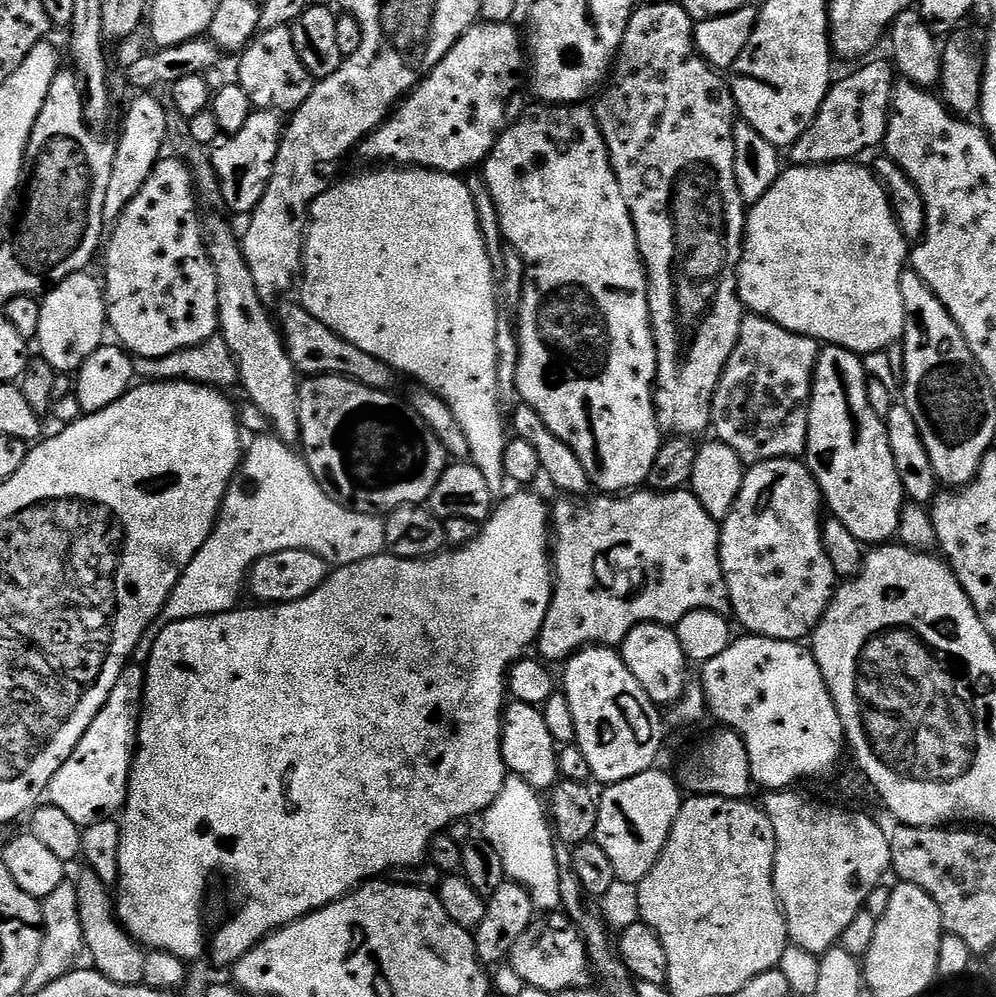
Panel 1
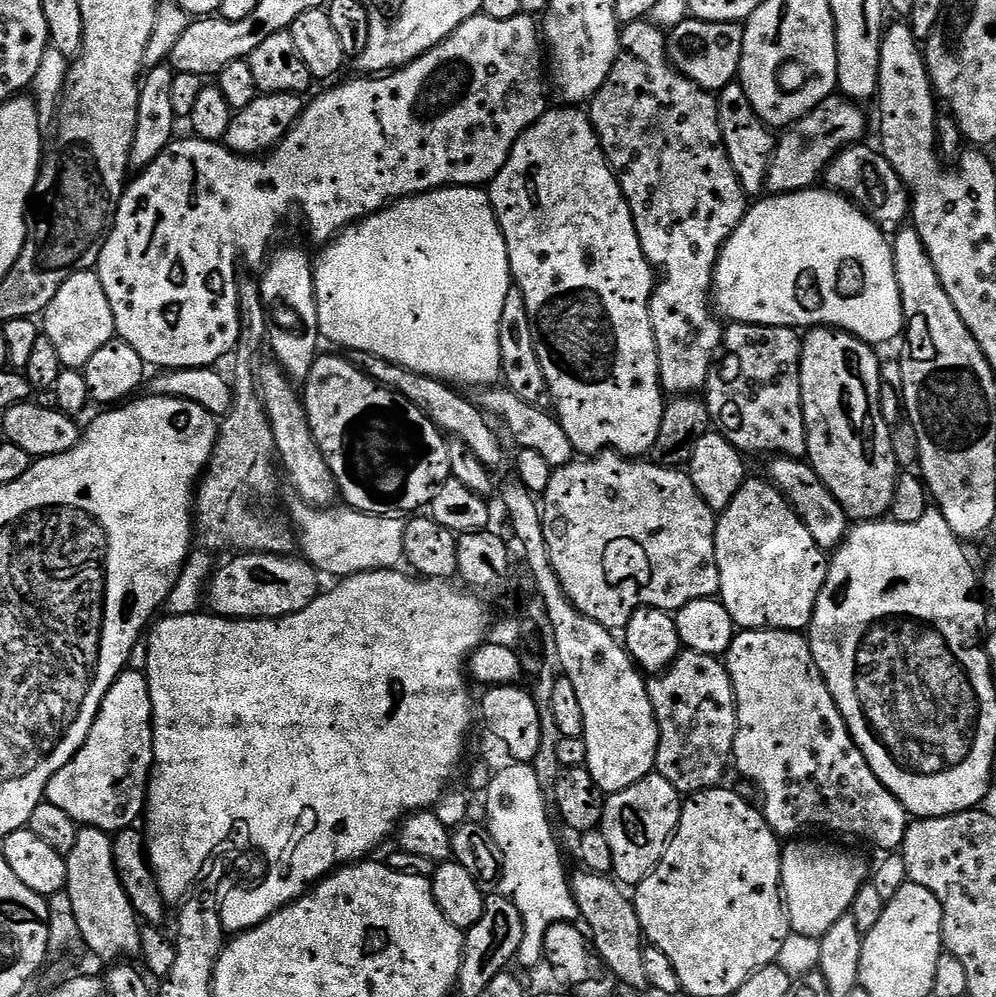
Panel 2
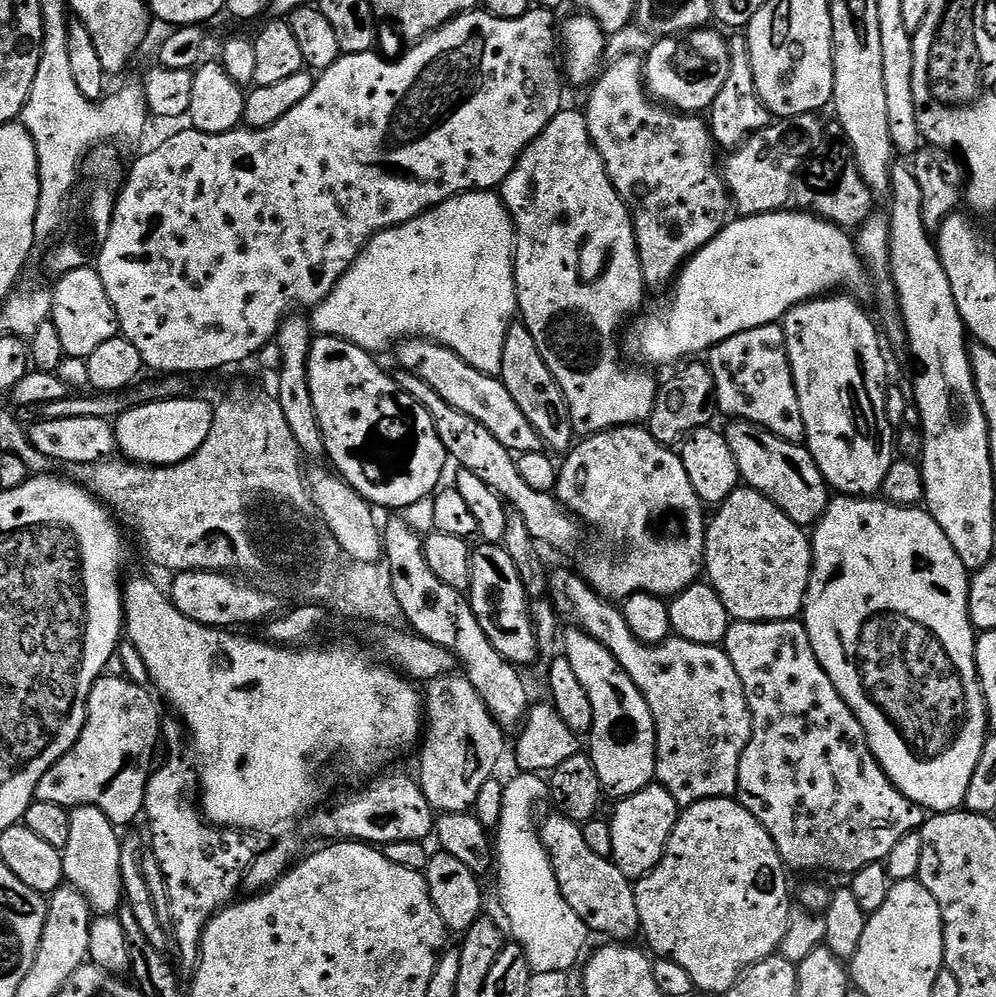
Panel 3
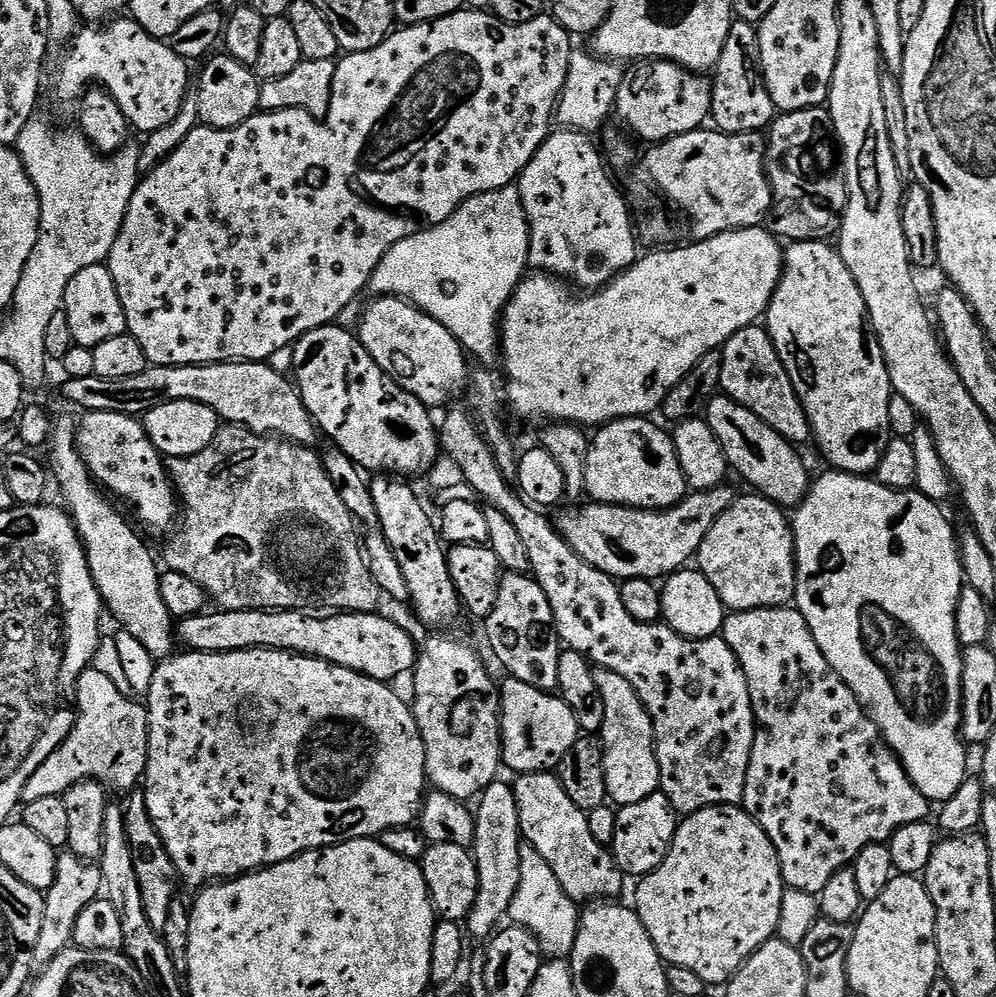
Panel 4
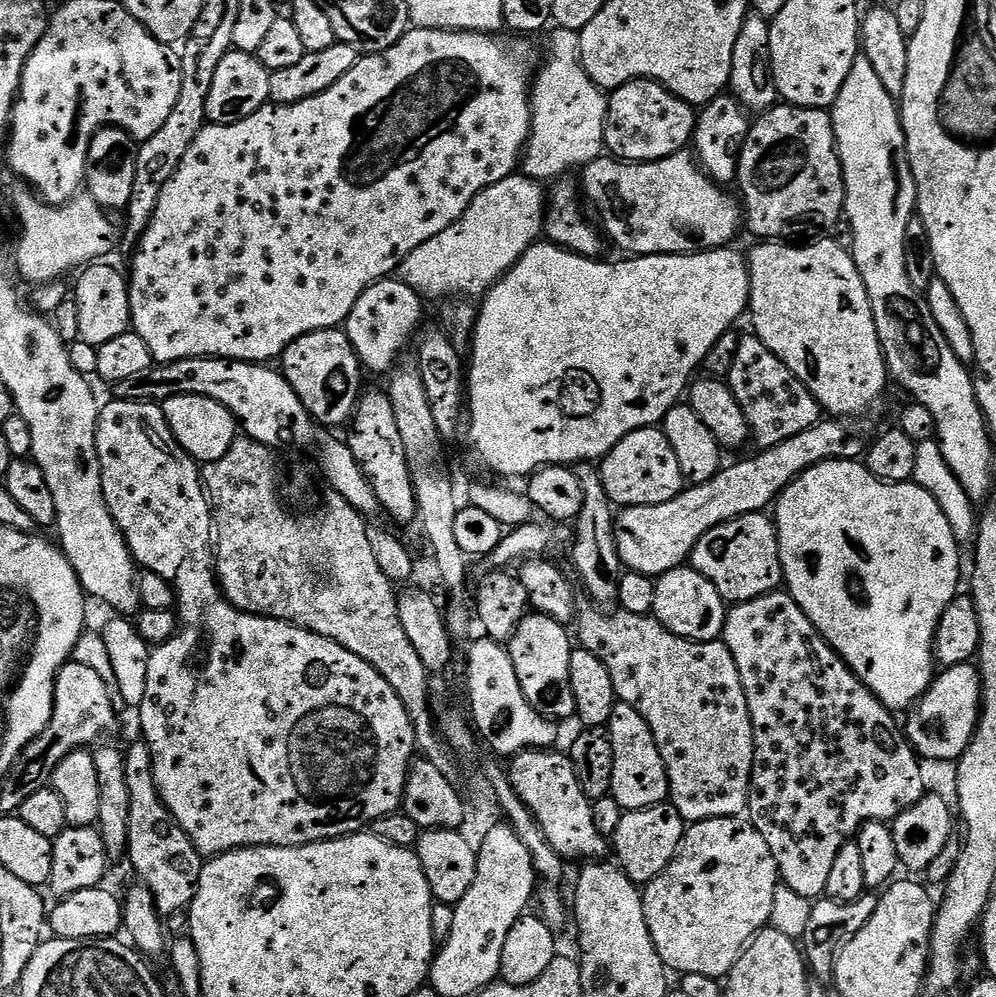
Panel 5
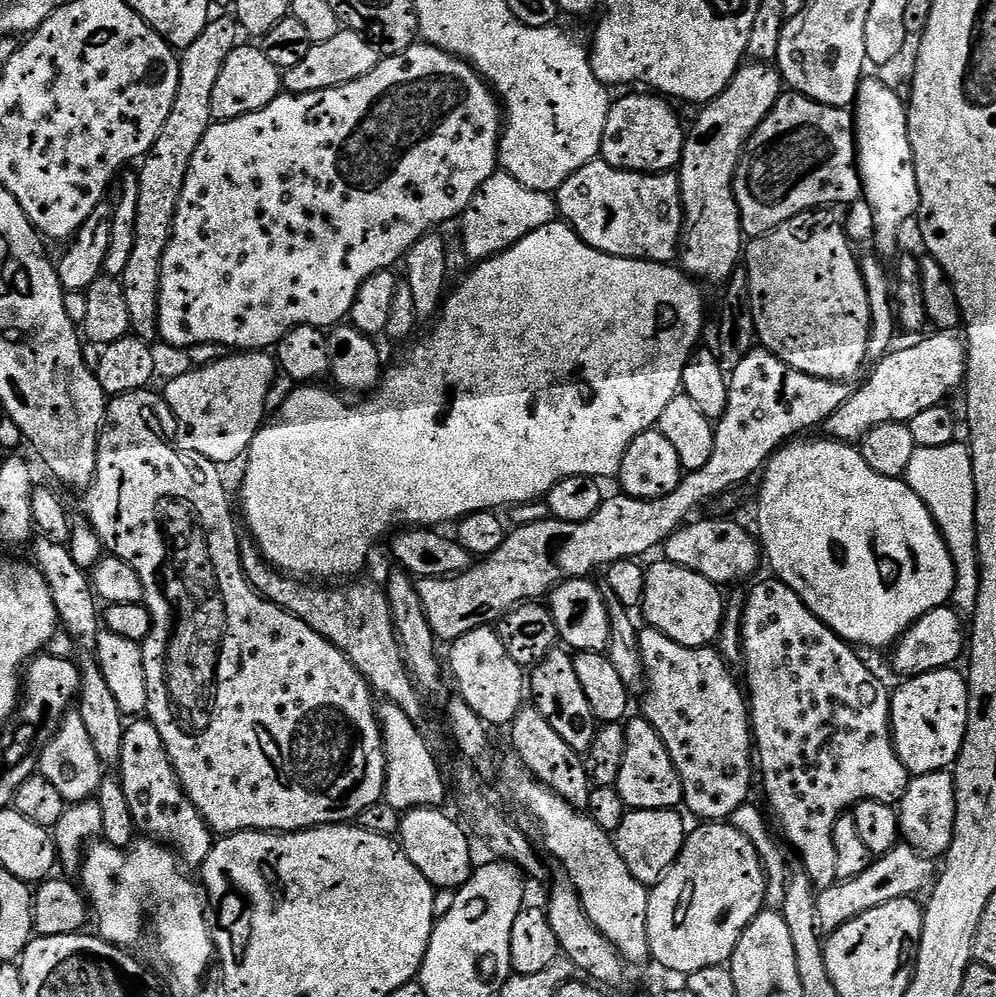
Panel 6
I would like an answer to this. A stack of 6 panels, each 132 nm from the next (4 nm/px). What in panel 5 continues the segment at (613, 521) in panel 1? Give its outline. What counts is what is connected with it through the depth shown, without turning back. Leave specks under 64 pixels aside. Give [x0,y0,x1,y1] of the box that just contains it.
[599,427,686,506]

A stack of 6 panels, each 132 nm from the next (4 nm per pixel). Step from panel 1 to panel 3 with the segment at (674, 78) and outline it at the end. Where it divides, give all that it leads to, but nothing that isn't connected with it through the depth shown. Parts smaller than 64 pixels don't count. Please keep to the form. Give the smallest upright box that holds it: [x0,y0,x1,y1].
[586,55,730,289]

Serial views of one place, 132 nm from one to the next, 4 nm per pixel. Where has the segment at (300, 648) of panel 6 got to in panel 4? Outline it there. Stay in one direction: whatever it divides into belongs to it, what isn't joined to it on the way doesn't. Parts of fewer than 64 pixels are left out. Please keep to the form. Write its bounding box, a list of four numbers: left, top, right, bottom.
[78,412,428,890]

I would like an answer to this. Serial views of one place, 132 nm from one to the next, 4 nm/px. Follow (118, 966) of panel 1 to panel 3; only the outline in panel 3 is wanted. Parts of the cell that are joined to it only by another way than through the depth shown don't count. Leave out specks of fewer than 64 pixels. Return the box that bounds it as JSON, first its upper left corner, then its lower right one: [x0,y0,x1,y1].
[62,806,126,914]

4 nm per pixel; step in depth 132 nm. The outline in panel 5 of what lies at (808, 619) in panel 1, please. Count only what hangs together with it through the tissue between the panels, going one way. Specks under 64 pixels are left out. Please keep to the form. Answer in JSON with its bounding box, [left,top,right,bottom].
[691,512,784,605]

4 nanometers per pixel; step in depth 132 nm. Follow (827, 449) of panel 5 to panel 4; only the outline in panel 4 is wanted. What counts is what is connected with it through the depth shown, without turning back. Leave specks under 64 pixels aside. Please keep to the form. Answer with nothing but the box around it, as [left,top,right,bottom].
[554,483,734,582]

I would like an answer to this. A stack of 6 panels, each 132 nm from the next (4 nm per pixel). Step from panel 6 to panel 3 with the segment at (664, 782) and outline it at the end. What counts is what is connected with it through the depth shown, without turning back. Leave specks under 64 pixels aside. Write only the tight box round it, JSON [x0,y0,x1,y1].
[562,626,656,798]

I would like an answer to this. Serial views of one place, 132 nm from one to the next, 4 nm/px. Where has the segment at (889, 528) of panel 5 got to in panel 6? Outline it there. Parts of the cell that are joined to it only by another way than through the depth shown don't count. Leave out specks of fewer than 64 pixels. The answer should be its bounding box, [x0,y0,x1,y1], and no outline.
[756,438,956,649]

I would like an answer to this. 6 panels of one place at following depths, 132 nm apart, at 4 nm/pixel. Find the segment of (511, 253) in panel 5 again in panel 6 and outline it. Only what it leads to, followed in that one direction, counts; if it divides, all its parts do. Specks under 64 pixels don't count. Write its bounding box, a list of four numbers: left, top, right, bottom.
[458,170,557,262]

